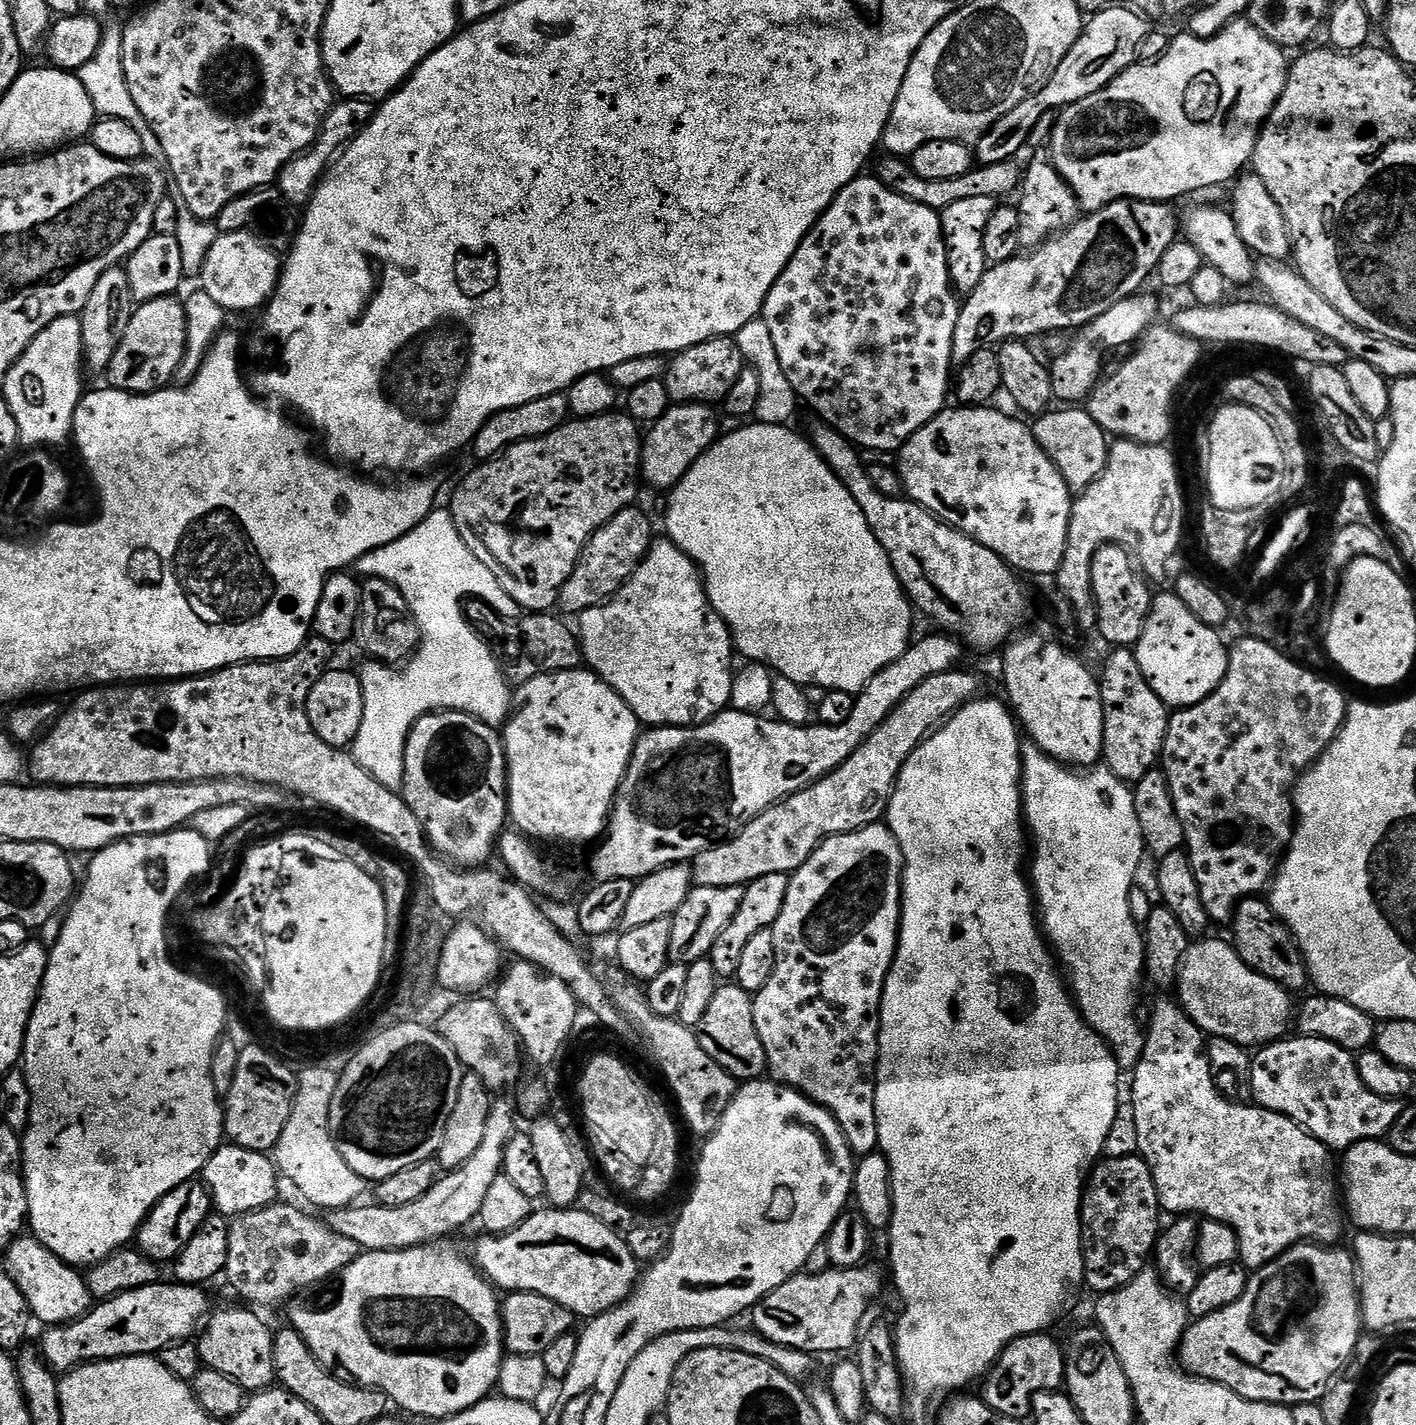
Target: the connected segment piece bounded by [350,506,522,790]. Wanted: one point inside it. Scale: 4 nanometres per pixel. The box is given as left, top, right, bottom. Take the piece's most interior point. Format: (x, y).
(452, 669)

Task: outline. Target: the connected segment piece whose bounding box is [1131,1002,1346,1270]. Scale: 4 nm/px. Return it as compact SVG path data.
M1179 1003L1160 1004L1152 1021L1146 1024L1146 1039L1144 1041L1144 1056L1137 1062L1134 1071L1131 1073L1132 1084L1132 1124L1136 1127L1136 1148L1135 1151L1144 1157L1148 1169L1152 1171L1154 1186L1160 1196L1160 1207L1168 1214L1195 1214L1200 1218L1226 1222L1238 1234L1238 1246L1240 1254L1239 1263L1245 1269L1255 1270L1266 1266L1272 1260L1290 1250L1296 1244L1315 1242L1325 1246L1336 1246L1341 1243L1344 1236L1344 1220L1346 1224L1346 1212L1342 1207L1342 1196L1338 1191L1338 1164L1332 1161L1333 1149L1326 1147L1318 1138L1314 1138L1305 1128L1301 1128L1290 1118L1286 1118L1277 1112L1271 1112L1259 1106L1248 1104L1235 1104L1227 1100L1222 1093L1216 1089L1216 1080L1212 1064L1207 1055L1202 1054L1206 1048L1206 1036L1201 1032L1200 1027L1188 1017Z

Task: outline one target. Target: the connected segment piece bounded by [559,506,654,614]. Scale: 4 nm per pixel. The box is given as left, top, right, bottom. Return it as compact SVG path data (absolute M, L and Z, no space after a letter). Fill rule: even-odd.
M629 506L614 514L610 522L603 524L588 539L588 545L580 553L580 561L570 574L566 586L562 586L559 607L579 614L611 600L638 570L638 566L651 551L653 543L652 520L640 506Z

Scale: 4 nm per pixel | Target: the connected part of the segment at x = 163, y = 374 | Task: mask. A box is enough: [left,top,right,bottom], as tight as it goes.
[106,295,188,396]

